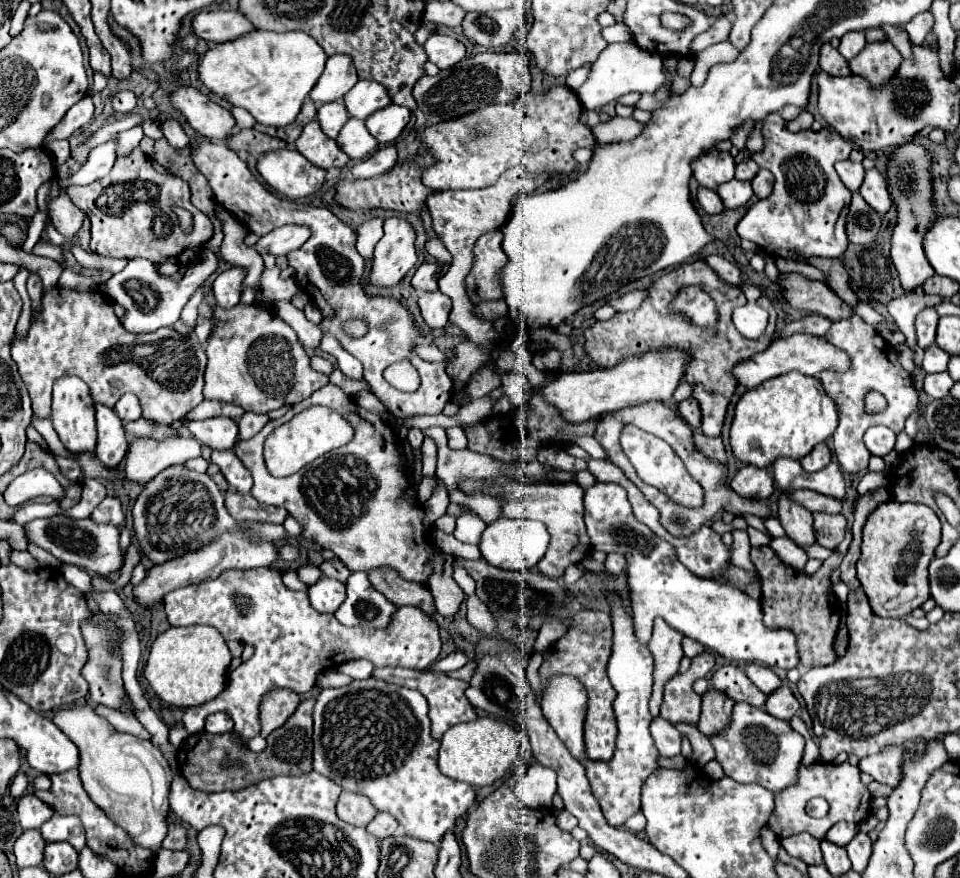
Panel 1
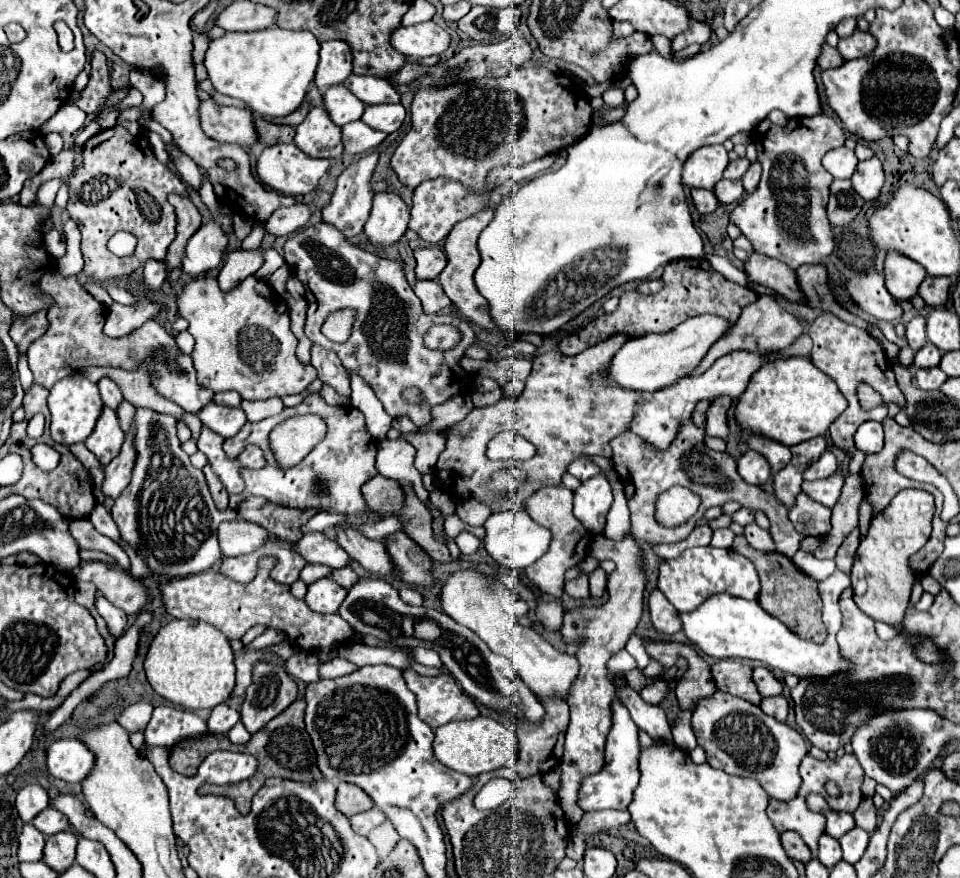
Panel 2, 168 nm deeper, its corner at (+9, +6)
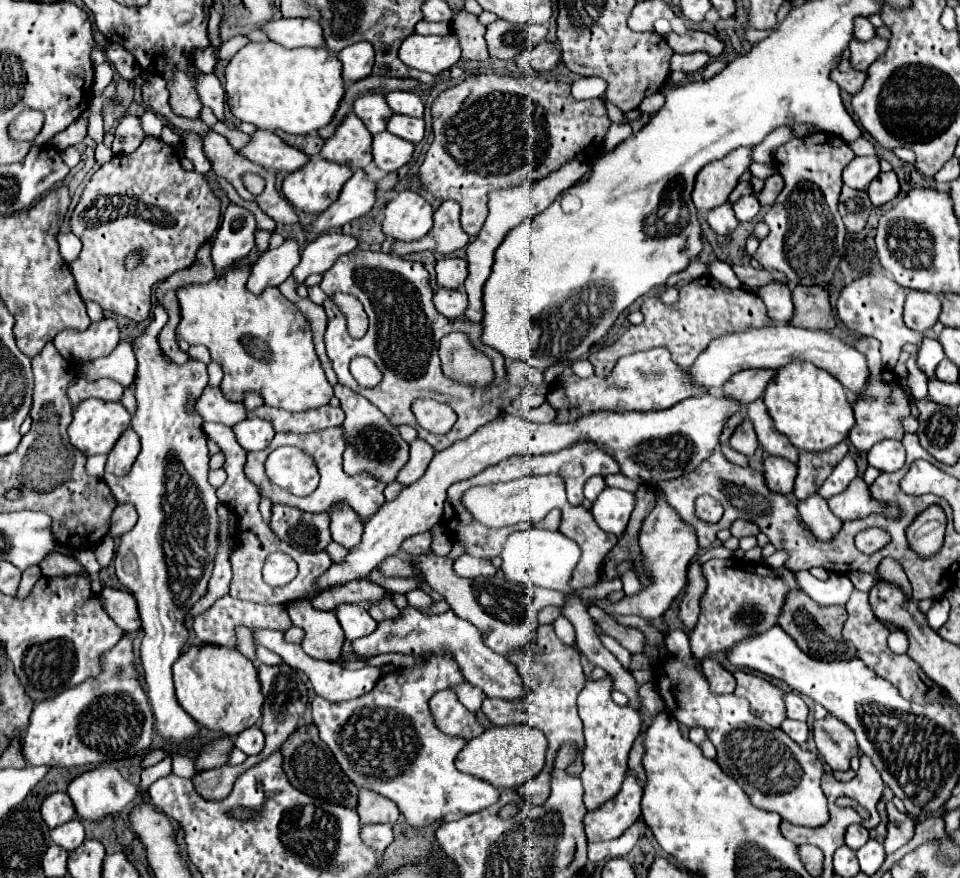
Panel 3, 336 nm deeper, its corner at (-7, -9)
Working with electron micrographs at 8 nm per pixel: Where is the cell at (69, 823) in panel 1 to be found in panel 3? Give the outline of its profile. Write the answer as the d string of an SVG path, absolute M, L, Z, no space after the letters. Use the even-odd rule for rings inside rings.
M70 820L70 822L50 830L50 838L54 844L72 852L74 848L78 848L84 842L84 826L78 820Z

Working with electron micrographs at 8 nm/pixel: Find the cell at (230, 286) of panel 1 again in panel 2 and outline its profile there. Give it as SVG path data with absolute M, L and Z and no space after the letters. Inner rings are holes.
M236 249L226 255L224 267L218 275L218 285L220 289L228 291L236 287L240 281L244 281L248 275L254 275L260 269L260 263L264 263L262 249Z

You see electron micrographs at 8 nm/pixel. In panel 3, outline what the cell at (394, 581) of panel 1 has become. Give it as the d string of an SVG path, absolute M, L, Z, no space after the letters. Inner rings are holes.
M332 508L330 510L330 532L332 532L332 540L338 542L340 546L352 550L354 546L360 544L364 532L364 524L360 520L360 516L354 516L354 512L350 512L350 508Z

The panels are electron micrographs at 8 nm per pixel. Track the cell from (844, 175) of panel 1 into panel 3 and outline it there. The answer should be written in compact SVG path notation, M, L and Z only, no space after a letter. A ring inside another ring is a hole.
M864 156L864 158L854 158L842 172L842 180L846 186L856 188L856 190L866 190L868 184L878 176L880 166L876 156Z

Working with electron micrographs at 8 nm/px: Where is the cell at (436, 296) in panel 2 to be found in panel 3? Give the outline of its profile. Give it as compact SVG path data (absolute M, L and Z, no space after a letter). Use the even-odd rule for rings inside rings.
M440 288L434 294L434 306L448 320L458 320L466 312L468 300L466 300L464 292L460 292L460 290L444 290L444 288Z

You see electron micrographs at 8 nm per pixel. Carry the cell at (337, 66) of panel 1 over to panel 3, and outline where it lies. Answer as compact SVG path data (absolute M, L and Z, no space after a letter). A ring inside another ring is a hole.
M368 42L352 44L338 52L338 60L342 62L342 78L346 84L358 82L372 74L374 66L374 50Z

